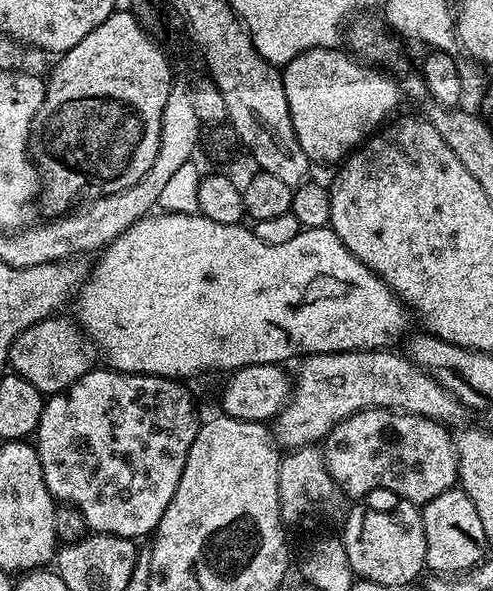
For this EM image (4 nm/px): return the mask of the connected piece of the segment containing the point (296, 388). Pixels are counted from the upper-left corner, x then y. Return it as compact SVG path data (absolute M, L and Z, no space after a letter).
M383 349L381 351L341 351L340 353L320 353L319 355L305 356L305 358L301 360L302 368L299 369L298 376L296 374L293 376L290 401L278 412L276 418L273 420L272 434L275 444L282 449L308 447L317 444L319 441L325 440L326 436L329 435L332 428L334 428L337 423L344 421L349 415L354 415L358 411L366 411L370 407L386 407L389 411L400 411L408 415L423 415L425 419L434 419L437 423L443 425L450 425L453 419L458 419L464 414L464 408L455 395L450 393L448 389L441 387L427 371L420 369L412 360L407 359L405 354L398 353L398 355L393 355L394 353L393 350Z

